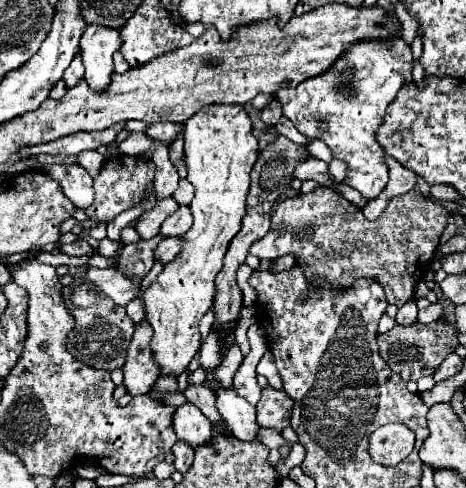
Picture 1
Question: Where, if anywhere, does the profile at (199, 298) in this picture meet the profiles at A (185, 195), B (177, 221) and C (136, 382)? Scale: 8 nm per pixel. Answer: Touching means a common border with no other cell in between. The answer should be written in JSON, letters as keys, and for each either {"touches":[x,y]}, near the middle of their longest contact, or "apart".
{"A":{"touches":[193,190]},"B":{"touches":[192,219]},"C":{"touches":[149,346]}}

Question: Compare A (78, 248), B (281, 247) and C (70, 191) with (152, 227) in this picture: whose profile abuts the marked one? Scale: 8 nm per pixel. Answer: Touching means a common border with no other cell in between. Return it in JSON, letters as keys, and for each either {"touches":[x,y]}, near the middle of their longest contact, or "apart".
{"A":"apart","B":"apart","C":"apart"}

